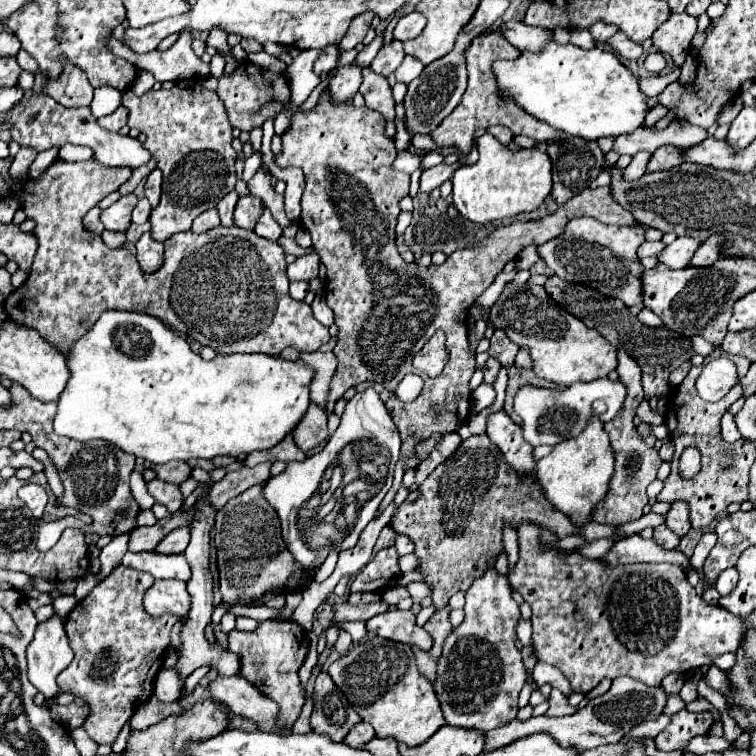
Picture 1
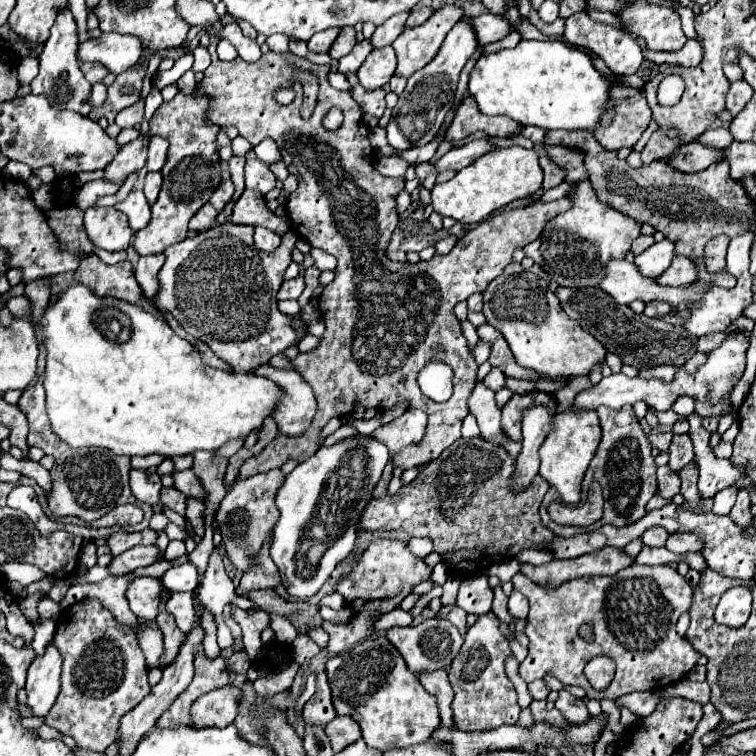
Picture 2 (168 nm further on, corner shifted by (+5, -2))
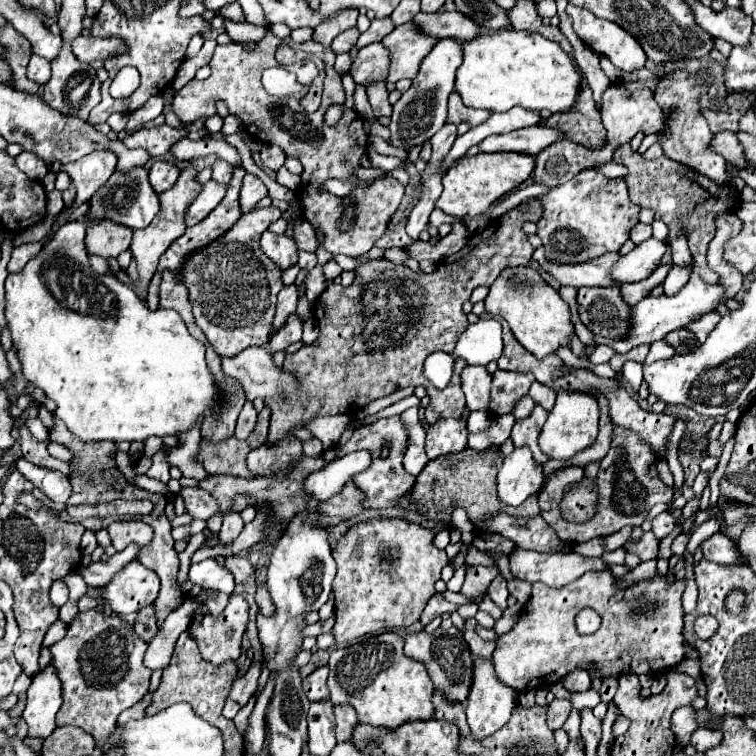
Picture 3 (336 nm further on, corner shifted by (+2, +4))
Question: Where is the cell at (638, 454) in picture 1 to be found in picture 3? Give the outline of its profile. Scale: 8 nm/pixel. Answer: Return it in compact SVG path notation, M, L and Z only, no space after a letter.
M613 429L613 441L607 457L601 461L599 477L597 477L597 511L585 523L571 523L561 513L561 499L567 493L567 487L579 483L577 467L567 467L557 471L553 477L545 479L543 489L539 491L539 507L541 517L555 529L557 537L567 543L585 543L595 537L607 537L617 533L621 527L637 527L647 519L647 513L657 503L667 503L673 497L673 489L665 487L657 475L657 455L645 445L633 431L627 429Z

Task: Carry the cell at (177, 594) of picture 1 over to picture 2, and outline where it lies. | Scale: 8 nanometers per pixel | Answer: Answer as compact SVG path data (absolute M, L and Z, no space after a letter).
M154 577L134 579L126 591L126 599L130 601L130 609L138 619L154 621L162 603L162 585Z

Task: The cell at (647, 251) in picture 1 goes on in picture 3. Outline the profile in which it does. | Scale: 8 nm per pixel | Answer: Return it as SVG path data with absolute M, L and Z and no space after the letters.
M637 223L633 229L631 229L631 241L635 245L639 245L641 241L649 239L651 237L651 225L643 225L643 223Z

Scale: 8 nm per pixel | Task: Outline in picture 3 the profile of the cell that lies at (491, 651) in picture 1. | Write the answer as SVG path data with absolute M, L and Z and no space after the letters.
M475 657L473 661L475 661L475 675L473 675L471 693L467 697L467 723L471 727L473 739L481 741L481 739L489 737L491 733L499 731L509 721L513 709L517 707L519 693L499 681L499 677L495 675L495 669L493 669L493 661L485 661L481 657Z

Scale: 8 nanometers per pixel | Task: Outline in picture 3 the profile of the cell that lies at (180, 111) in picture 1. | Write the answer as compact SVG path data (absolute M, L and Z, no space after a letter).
M189 167L189 169L183 169L177 183L161 193L161 211L157 213L157 217L151 221L151 225L147 225L145 229L139 229L139 231L133 231L133 241L131 241L131 253L137 261L137 269L139 269L139 289L145 293L147 297L147 287L149 287L149 281L153 277L153 273L157 271L157 261L161 257L161 253L165 253L165 249L177 239L181 237L181 233L185 233L185 211L187 207L191 205L191 201L197 197L201 185L195 181L195 175L197 175L197 169L195 167Z

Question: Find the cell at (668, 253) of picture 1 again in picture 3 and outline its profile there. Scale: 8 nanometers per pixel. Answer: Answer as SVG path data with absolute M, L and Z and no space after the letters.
M653 237L649 241L643 241L631 253L621 255L617 259L617 265L613 265L613 269L611 269L613 281L623 285L623 283L637 283L637 281L649 277L649 273L653 273L653 269L657 269L665 249L667 249L665 241L659 241Z

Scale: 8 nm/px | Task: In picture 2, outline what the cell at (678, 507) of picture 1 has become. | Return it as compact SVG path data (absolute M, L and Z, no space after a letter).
M670 533L666 541L666 549L676 555L684 555L688 551L700 551L702 539L694 533Z

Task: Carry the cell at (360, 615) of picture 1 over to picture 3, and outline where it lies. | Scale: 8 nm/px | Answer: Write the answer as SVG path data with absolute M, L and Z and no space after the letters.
M239 555L225 557L225 565L227 565L227 569L231 569L235 573L235 581L237 583L245 581L249 577L249 573L255 573L253 565L245 557L239 557Z

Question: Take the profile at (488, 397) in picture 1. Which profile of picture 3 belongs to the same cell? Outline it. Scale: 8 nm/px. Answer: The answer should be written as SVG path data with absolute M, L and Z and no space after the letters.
M523 397L517 405L515 405L515 409L513 409L513 415L515 415L515 419L523 419L523 417L529 417L529 413L533 411L533 401L529 399L529 397Z

